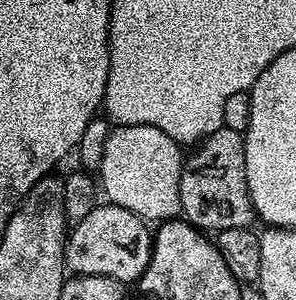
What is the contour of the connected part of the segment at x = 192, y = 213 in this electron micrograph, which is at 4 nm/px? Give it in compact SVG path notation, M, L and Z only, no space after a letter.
M222 126L201 139L198 148L191 158L189 155L185 159L180 176L181 217L203 232L250 226L256 215L246 179L245 137L237 130Z

